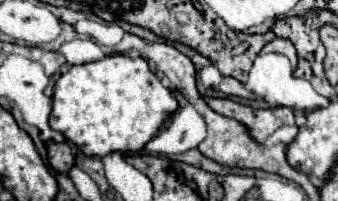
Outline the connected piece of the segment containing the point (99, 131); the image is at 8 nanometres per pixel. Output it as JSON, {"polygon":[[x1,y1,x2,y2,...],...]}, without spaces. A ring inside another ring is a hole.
{"polygon":[[122,53,70,67,56,81,52,99,50,127,80,145,88,157,104,157,114,151,136,153,144,149,146,141,150,141,178,109,178,101,150,71,146,59,132,59]]}

